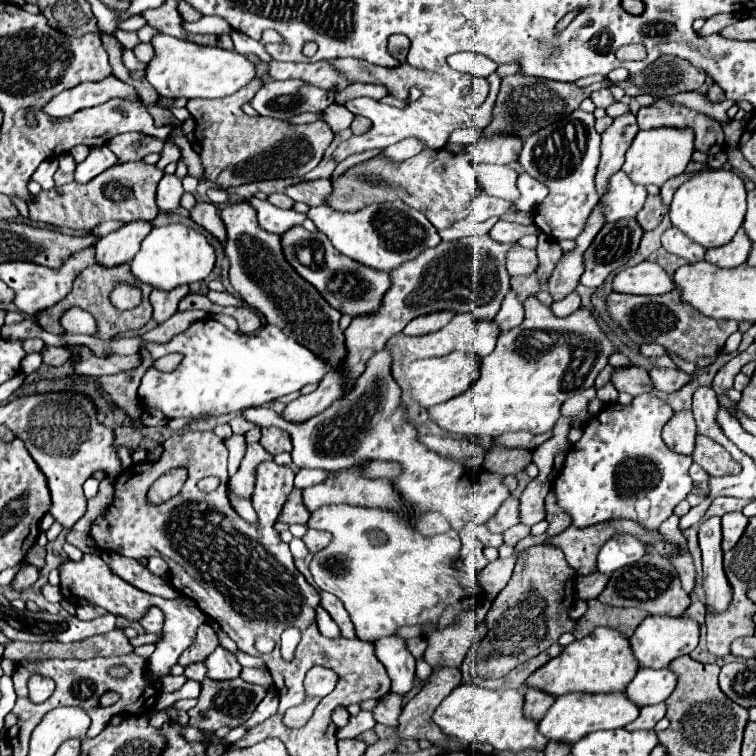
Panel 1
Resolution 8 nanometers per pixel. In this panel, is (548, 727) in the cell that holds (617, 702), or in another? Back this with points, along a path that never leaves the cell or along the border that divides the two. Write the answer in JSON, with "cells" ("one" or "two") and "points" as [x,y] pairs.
{"cells":"one","points":[[582,714]]}

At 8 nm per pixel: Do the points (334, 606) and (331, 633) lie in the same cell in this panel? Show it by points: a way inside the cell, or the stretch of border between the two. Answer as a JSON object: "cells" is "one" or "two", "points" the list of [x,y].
{"cells":"two","points":[[319,606],[322,606],[330,614],[330,617],[332,617],[332,619],[334,619],[334,621],[340,626],[340,631],[342,632],[341,638]]}

